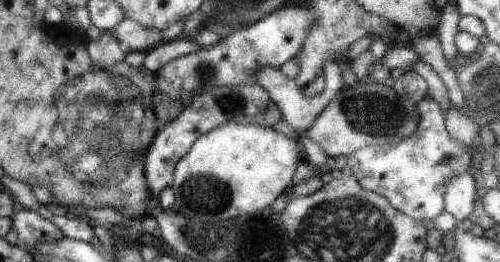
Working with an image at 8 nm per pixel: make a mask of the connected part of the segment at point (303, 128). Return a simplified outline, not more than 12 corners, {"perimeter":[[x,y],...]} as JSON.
{"perimeter":[[323,63],[325,89],[305,95],[281,68],[261,68],[256,83],[300,136],[345,86],[341,65]]}

